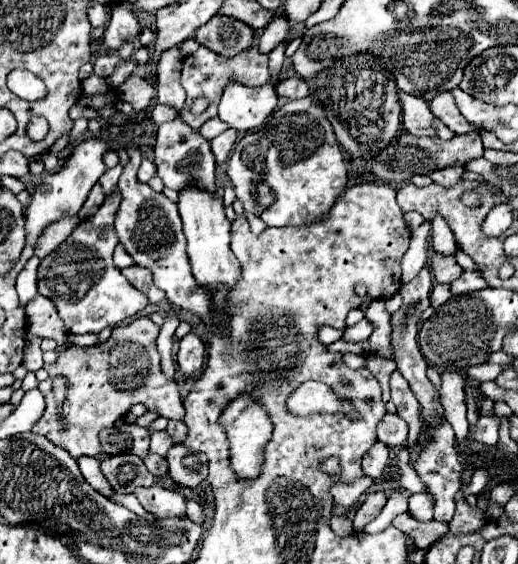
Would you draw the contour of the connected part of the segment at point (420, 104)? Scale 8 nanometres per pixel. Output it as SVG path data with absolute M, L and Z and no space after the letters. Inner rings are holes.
M399 91L401 107L403 107L403 125L409 133L419 133L419 135L429 135L437 137L437 131L433 129L433 113L429 111L429 105L421 97L407 95Z

